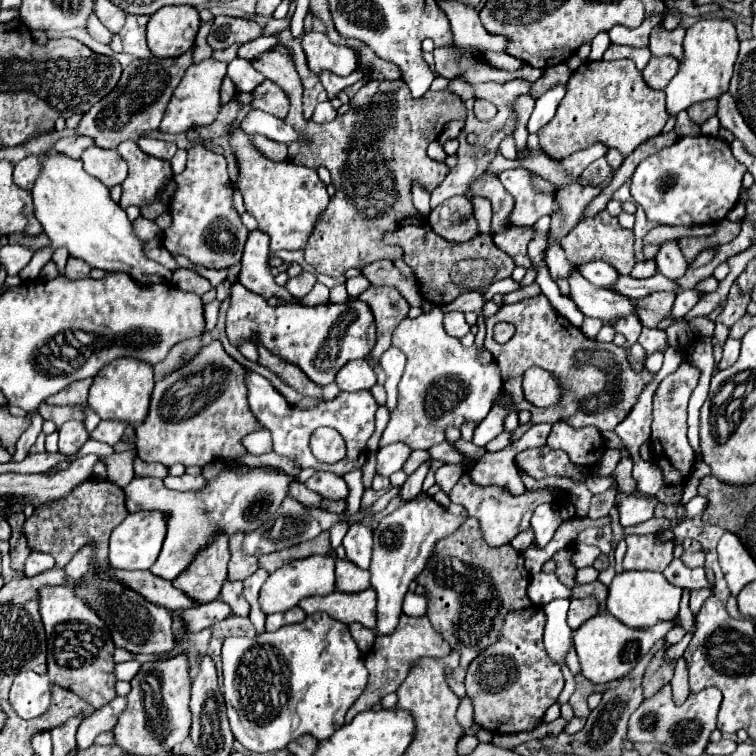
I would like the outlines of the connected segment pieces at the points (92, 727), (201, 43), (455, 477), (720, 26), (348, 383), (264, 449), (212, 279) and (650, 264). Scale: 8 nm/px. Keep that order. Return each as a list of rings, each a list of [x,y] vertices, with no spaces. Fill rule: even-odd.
[[[116,696],[110,704],[106,704],[106,708],[100,708],[96,710],[92,716],[88,716],[80,726],[78,726],[78,732],[76,732],[76,742],[78,742],[78,748],[80,750],[86,750],[94,744],[94,738],[102,732],[108,732],[116,726],[118,722],[118,716],[124,712],[126,708],[126,698],[120,698]]]
[[[212,20],[200,24],[200,30],[198,30],[198,36],[196,36],[196,44],[194,44],[194,62],[202,62],[204,58],[210,58],[210,50],[212,48],[206,42],[210,26],[212,26]]]
[[[444,464],[438,472],[436,472],[436,482],[438,486],[442,486],[442,492],[450,492],[454,488],[454,484],[460,480],[460,476],[464,474],[462,466],[456,464]]]
[[[702,18],[694,26],[690,26],[684,38],[684,64],[666,86],[668,114],[676,116],[680,110],[686,110],[690,104],[704,102],[720,96],[720,92],[726,92],[734,72],[736,56],[738,56],[738,38],[736,38],[736,28],[730,20]]]
[[[352,360],[340,370],[340,376],[336,376],[336,384],[344,392],[370,390],[376,384],[376,374],[366,360]]]
[[[260,428],[256,432],[250,432],[242,438],[242,446],[250,454],[268,454],[272,452],[272,436],[266,428]]]
[[[203,266],[194,267],[194,271],[199,275],[208,279],[208,281],[212,284],[213,287],[217,287],[221,283],[225,282],[228,278],[228,270],[227,269],[208,269]]]
[[[644,260],[644,262],[636,262],[636,266],[632,268],[630,276],[632,278],[648,278],[656,274],[656,264],[654,260]]]

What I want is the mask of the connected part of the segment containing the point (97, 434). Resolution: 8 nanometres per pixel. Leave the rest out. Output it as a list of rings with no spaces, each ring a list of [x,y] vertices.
[[[102,420],[102,422],[92,430],[90,438],[114,446],[116,442],[120,442],[120,438],[122,438],[126,426],[128,426],[128,424],[126,424],[126,422],[120,422],[120,420]]]

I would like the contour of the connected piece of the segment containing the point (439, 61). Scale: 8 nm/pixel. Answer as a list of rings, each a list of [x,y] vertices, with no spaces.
[[[456,44],[434,48],[436,72],[438,72],[438,76],[450,78],[450,80],[462,78],[462,80],[470,82],[472,86],[476,86],[480,82],[510,82],[516,78],[536,82],[542,76],[542,70],[532,68],[528,64],[524,64],[516,72],[494,68],[482,60],[482,52],[484,50],[460,48]]]

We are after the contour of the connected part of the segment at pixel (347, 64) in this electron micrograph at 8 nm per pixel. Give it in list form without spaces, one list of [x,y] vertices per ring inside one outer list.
[[[310,32],[302,38],[302,50],[308,60],[308,68],[320,76],[320,72],[332,72],[336,76],[348,76],[358,68],[358,54],[350,46],[338,46],[328,40],[326,34]]]

